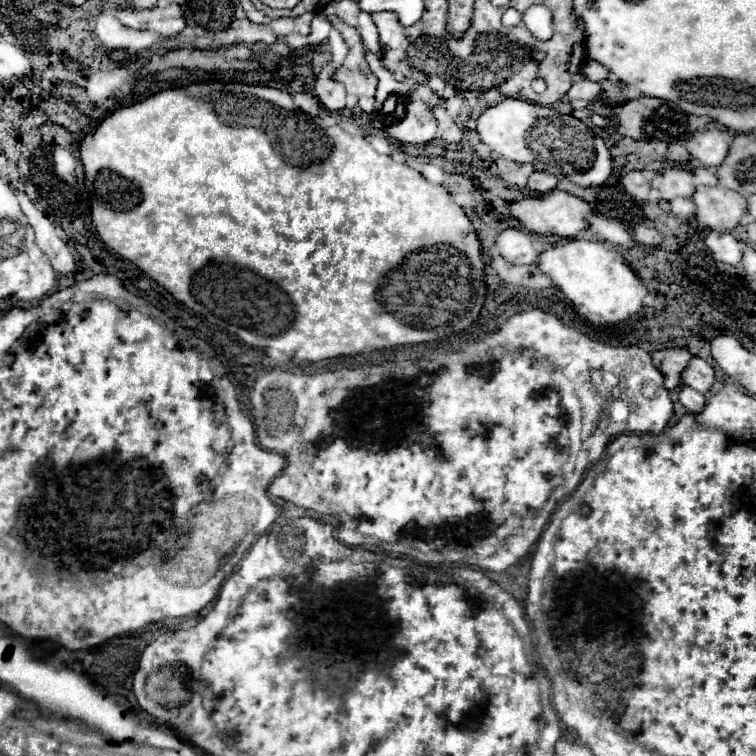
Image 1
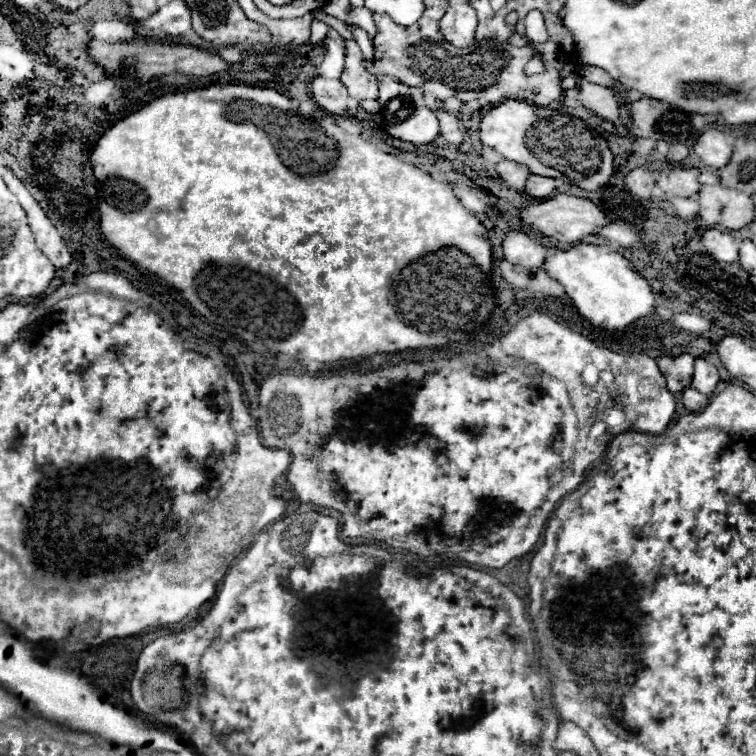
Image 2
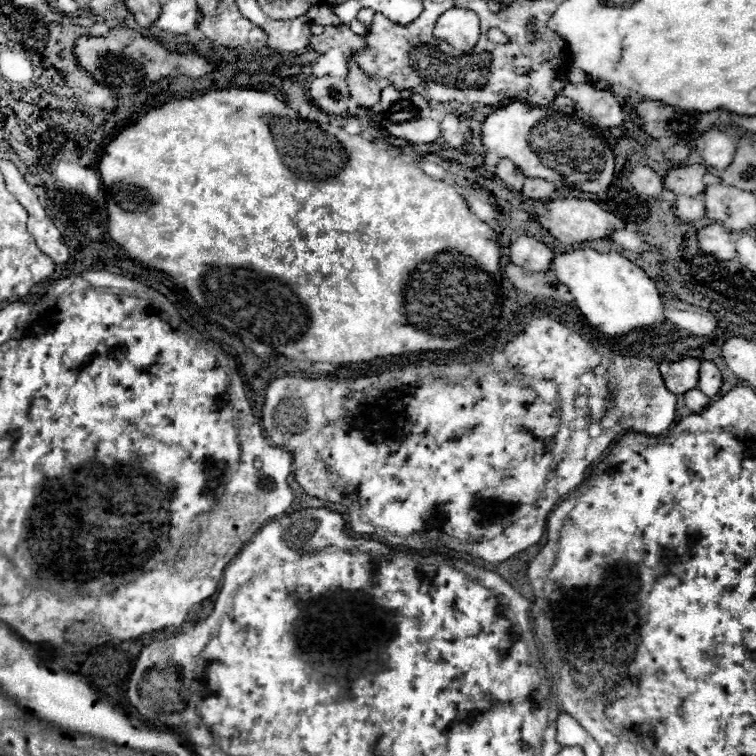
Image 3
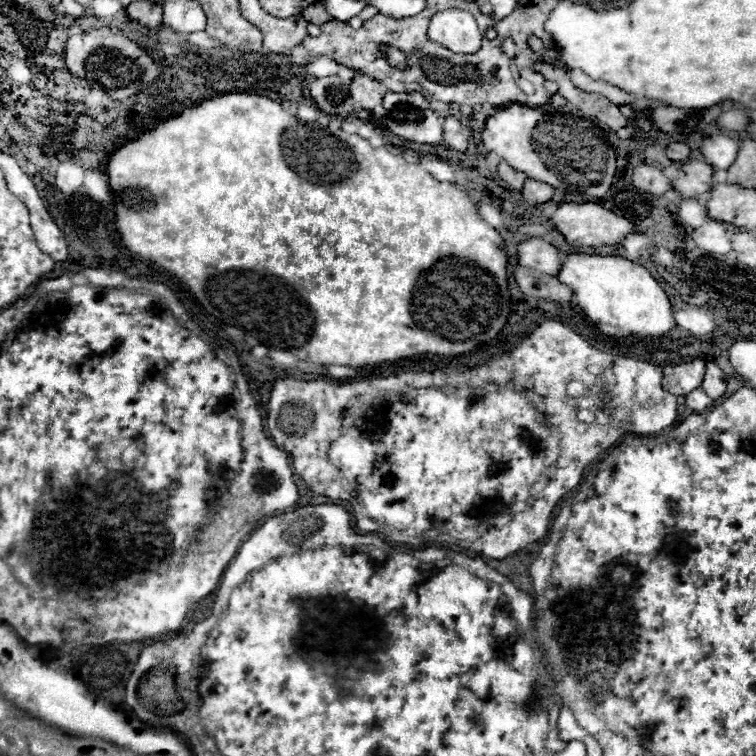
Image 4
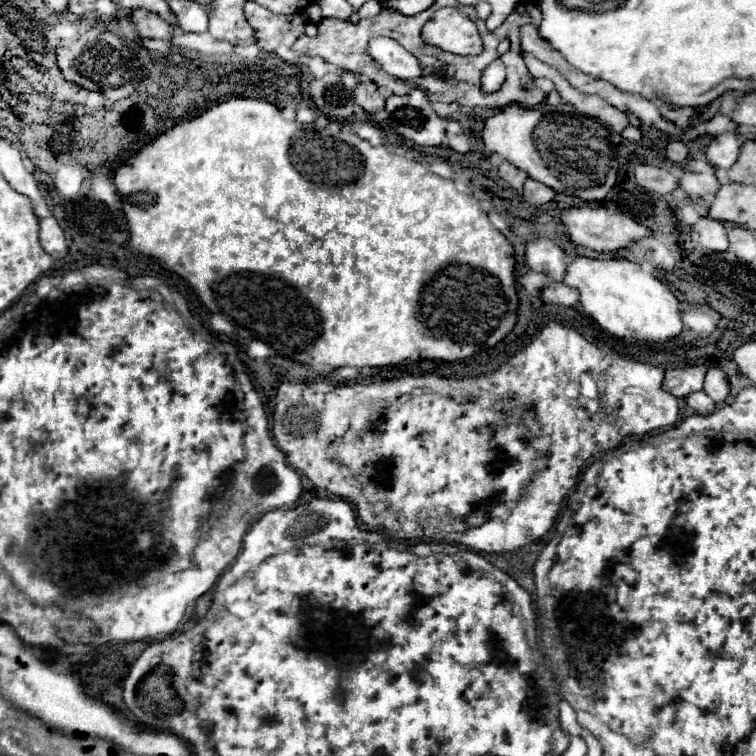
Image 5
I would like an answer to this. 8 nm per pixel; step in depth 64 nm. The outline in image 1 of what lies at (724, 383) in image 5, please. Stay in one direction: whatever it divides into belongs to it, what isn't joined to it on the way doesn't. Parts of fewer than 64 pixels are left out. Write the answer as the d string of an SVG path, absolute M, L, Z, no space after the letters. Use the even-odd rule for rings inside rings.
M694 356L690 360L686 372L682 374L682 380L684 380L686 386L694 386L694 390L702 390L702 394L704 394L704 392L708 392L712 388L714 374L716 374L714 368L706 360Z

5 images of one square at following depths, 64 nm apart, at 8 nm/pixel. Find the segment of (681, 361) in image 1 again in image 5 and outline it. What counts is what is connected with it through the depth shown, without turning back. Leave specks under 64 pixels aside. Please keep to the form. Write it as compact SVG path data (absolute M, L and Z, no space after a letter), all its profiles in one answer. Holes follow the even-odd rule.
M696 364L692 368L676 368L676 370L666 370L662 388L678 398L686 398L686 394L692 394L694 390L704 388L704 376L706 376L706 366Z

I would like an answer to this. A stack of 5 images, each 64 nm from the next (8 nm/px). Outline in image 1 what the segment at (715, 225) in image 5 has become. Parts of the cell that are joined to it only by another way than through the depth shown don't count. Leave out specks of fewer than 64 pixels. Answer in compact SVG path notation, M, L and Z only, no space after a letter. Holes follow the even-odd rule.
M712 230L704 238L704 244L706 244L706 248L712 252L712 256L718 262L732 264L732 266L738 266L742 262L742 248L744 248L744 244L740 240L736 240L730 232L716 232L716 230Z

